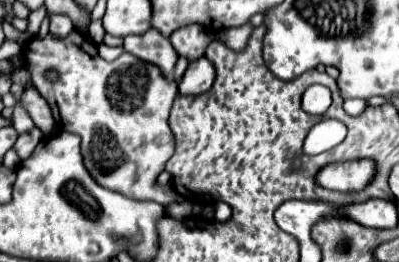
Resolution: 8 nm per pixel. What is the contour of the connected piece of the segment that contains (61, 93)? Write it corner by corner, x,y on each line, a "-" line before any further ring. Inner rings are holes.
73,31
65,39
53,35
45,39
33,37
25,49
25,63
31,69
33,85
51,105
59,129
81,137
83,163
97,185
129,199
155,201
163,207
181,203
183,199
171,187
157,185
157,175
175,147
167,123
177,97
175,81
169,83
157,67
129,53
121,53
115,61
103,61
97,53
89,55
83,47
95,45
-
49,71
57,73
57,81
47,79

